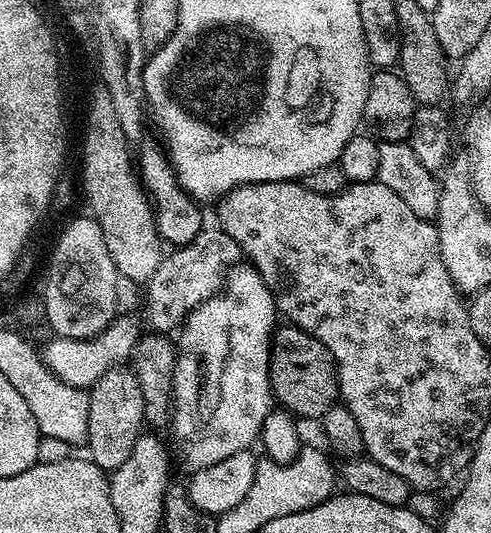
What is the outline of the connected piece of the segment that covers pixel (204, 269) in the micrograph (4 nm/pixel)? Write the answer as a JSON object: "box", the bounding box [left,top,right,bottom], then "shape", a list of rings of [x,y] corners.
{"box":[145,226,242,334],"shape":[[[205,226],[198,232],[197,238],[193,242],[176,247],[164,255],[163,261],[157,266],[153,278],[147,281],[145,291],[147,291],[147,324],[152,333],[171,334],[182,325],[187,319],[188,313],[198,305],[203,304],[209,298],[222,291],[226,275],[231,267],[234,267],[242,259],[242,252],[237,242],[225,234],[218,226]]]}

